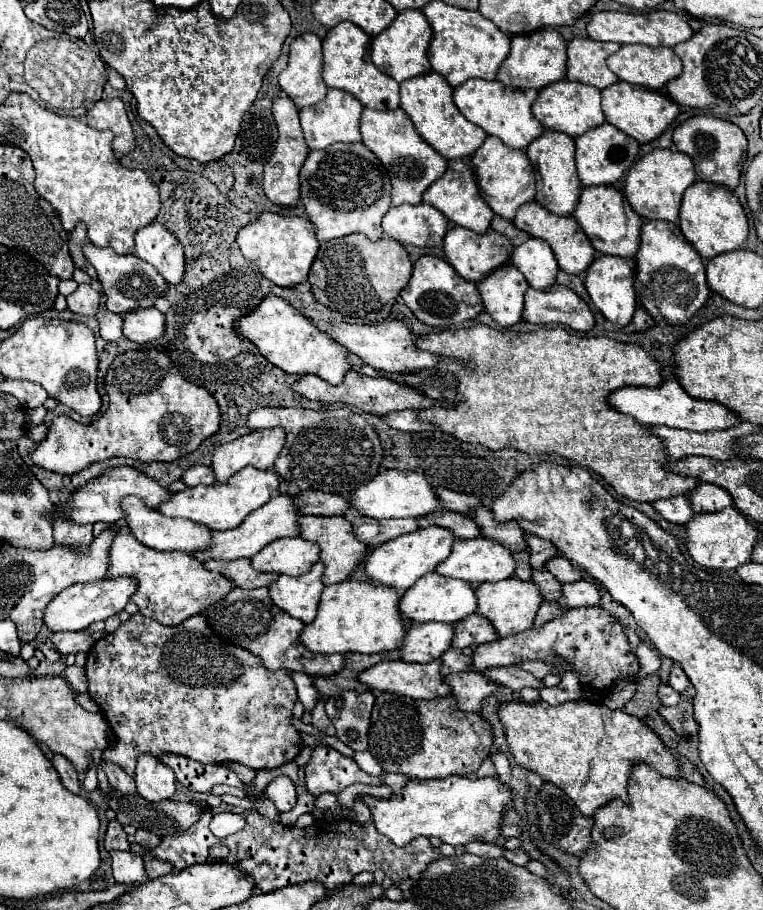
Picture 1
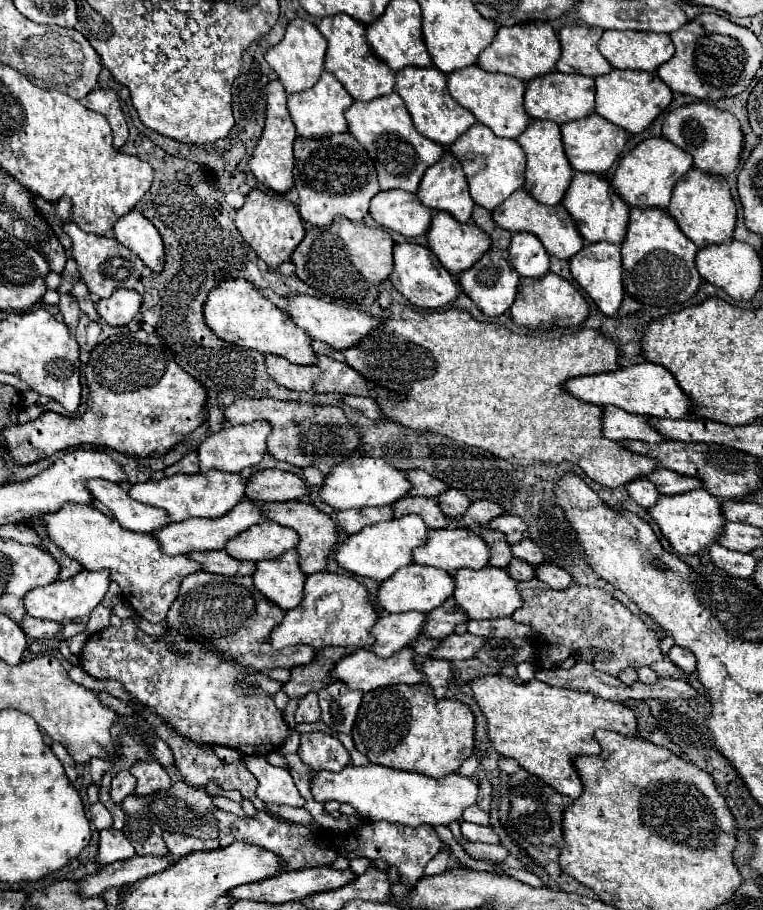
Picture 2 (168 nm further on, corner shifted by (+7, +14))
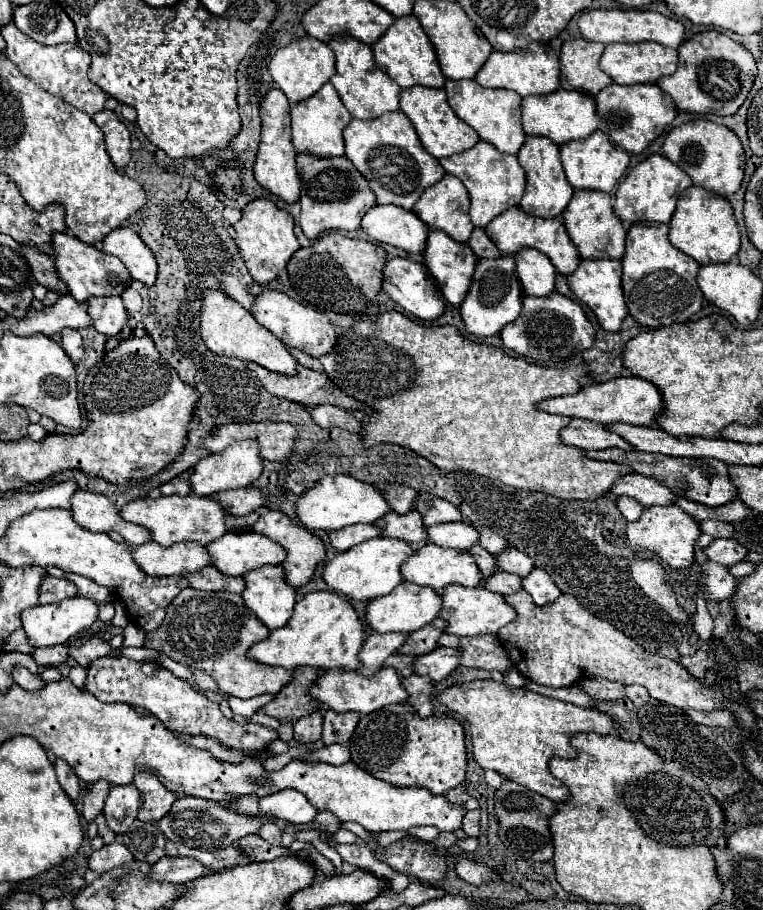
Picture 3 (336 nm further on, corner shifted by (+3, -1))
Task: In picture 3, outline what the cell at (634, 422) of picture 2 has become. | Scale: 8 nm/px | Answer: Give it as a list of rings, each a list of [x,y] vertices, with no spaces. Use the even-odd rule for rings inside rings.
[[[576,418],[560,434],[562,434],[562,442],[578,446],[582,450],[622,448],[622,450],[630,452],[630,444],[626,444],[626,440],[622,440],[622,436],[614,436],[614,432],[610,432],[606,428],[606,424]]]

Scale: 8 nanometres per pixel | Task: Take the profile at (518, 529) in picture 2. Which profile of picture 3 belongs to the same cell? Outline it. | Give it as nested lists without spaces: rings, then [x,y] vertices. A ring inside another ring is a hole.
[[[480,528],[480,546],[486,548],[488,552],[492,552],[492,554],[498,554],[498,552],[502,552],[504,548],[508,548],[510,544],[508,544],[508,540],[504,540],[502,536],[498,536],[494,530],[490,530],[490,528]]]

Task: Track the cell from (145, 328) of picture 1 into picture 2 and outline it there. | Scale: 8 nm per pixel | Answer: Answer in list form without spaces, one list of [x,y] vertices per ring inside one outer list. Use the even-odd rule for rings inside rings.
[[[114,289],[112,297],[96,301],[98,315],[112,327],[122,327],[134,319],[142,305],[142,295],[130,289]]]

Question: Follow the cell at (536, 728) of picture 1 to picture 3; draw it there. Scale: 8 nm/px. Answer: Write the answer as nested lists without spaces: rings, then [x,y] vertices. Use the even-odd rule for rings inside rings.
[[[474,680],[470,684],[450,686],[442,694],[438,694],[438,700],[468,720],[474,760],[482,768],[496,770],[508,780],[514,780],[558,804],[570,800],[570,792],[564,790],[564,784],[550,774],[550,758],[578,756],[578,750],[570,742],[574,734],[616,734],[614,724],[610,724],[610,716],[606,716],[604,712],[578,708],[562,700],[546,698],[532,690],[508,688],[496,680]]]

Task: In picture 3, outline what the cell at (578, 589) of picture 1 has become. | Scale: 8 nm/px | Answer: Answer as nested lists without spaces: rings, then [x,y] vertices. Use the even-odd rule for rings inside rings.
[[[534,568],[530,572],[530,576],[522,578],[522,588],[534,598],[534,604],[538,604],[538,606],[550,604],[562,594],[560,588],[552,584],[552,578],[540,568]]]

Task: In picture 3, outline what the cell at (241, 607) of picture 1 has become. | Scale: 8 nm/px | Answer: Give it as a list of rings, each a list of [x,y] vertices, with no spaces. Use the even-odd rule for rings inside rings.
[[[184,588],[168,606],[164,624],[156,632],[146,634],[144,646],[160,650],[190,668],[206,670],[224,694],[246,700],[264,692],[278,694],[294,676],[292,670],[264,666],[248,658],[250,646],[266,640],[268,634],[270,630],[244,606],[240,594]]]

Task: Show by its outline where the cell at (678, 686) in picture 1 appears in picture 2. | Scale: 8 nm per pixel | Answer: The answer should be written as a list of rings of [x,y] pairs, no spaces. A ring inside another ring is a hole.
[[[674,645],[674,647],[668,651],[668,657],[670,657],[670,661],[674,661],[674,665],[678,665],[678,667],[680,667],[684,673],[688,673],[688,675],[696,671],[696,657],[694,657],[688,649]]]

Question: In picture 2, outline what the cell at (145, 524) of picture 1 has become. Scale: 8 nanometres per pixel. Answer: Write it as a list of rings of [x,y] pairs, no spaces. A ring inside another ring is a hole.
[[[92,479],[86,481],[86,489],[94,497],[94,501],[104,503],[114,513],[116,521],[124,529],[138,533],[152,533],[154,529],[162,529],[164,525],[170,523],[166,513],[162,513],[160,509],[132,501],[118,483],[106,479]]]

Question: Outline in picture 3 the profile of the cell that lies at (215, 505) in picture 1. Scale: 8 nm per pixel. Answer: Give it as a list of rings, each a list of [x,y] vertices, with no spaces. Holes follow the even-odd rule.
[[[174,494],[174,496],[160,496],[158,500],[152,498],[134,500],[120,510],[120,516],[128,522],[146,526],[152,532],[152,540],[160,542],[162,546],[172,546],[174,542],[180,540],[196,540],[200,544],[210,544],[226,534],[226,526],[224,526],[226,514],[222,512],[222,504],[218,504],[218,500],[210,496],[198,498],[194,494],[188,496]]]

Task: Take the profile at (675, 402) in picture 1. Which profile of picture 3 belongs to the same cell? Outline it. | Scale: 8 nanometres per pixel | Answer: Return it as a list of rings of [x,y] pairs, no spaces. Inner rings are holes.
[[[614,378],[602,384],[588,384],[584,386],[578,394],[570,396],[560,396],[560,398],[548,398],[538,404],[540,410],[548,414],[562,414],[568,418],[584,418],[584,420],[594,420],[602,424],[614,424],[614,422],[626,422],[626,424],[638,424],[638,426],[650,426],[656,424],[658,418],[664,412],[664,400],[660,390],[644,380],[644,378]]]

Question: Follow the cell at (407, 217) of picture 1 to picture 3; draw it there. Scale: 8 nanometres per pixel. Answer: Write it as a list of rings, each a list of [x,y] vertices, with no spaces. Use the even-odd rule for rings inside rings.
[[[374,206],[362,218],[362,230],[380,244],[392,244],[410,254],[420,254],[426,248],[428,226],[414,212],[400,206]]]

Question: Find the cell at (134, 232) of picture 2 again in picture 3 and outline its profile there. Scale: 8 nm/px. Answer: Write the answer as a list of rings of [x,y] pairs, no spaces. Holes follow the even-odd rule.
[[[116,228],[104,238],[104,252],[118,256],[128,268],[134,280],[144,282],[146,286],[154,286],[158,276],[158,264],[150,248],[142,242],[142,238],[132,228]]]

